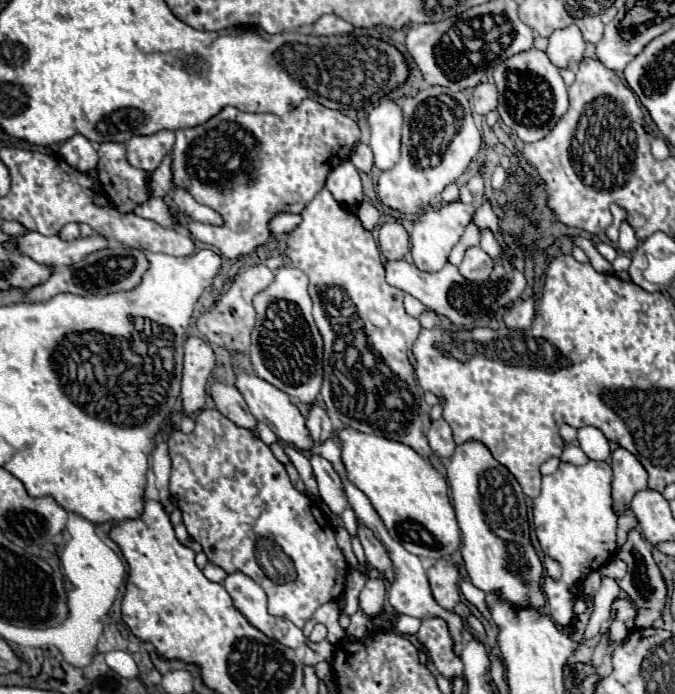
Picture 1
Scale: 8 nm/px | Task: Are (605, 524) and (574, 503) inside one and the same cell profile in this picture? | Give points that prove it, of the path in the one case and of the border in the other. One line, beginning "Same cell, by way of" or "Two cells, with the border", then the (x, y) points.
Same cell, by way of (593, 511)

